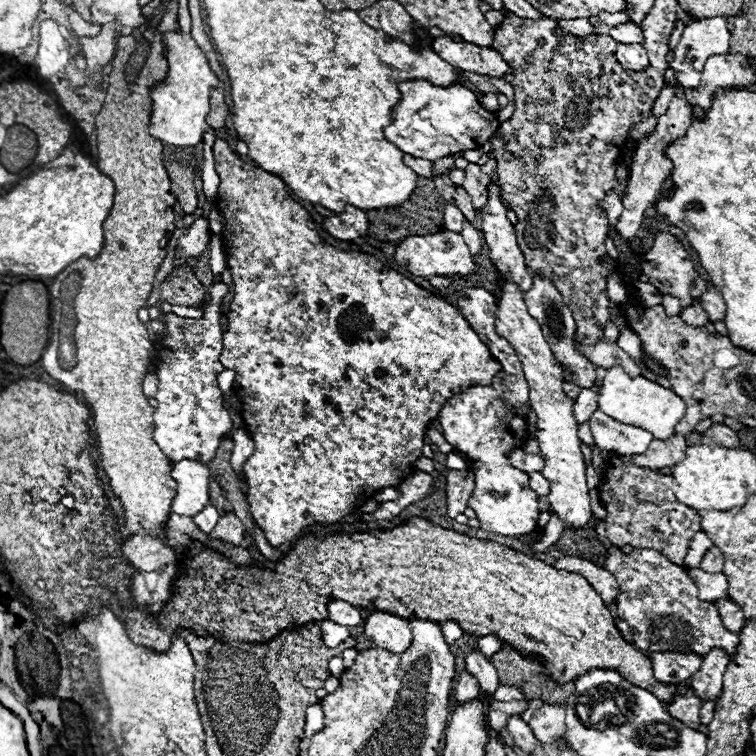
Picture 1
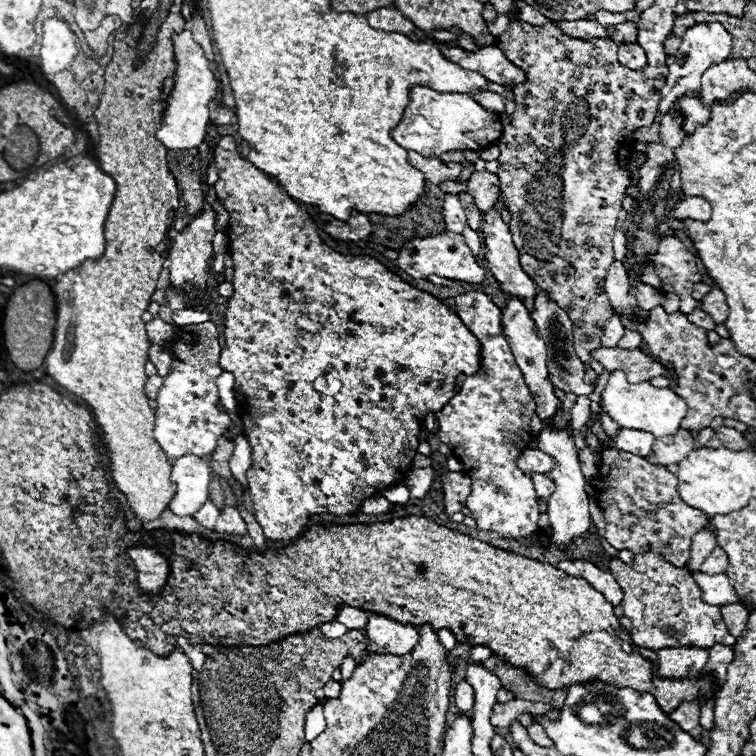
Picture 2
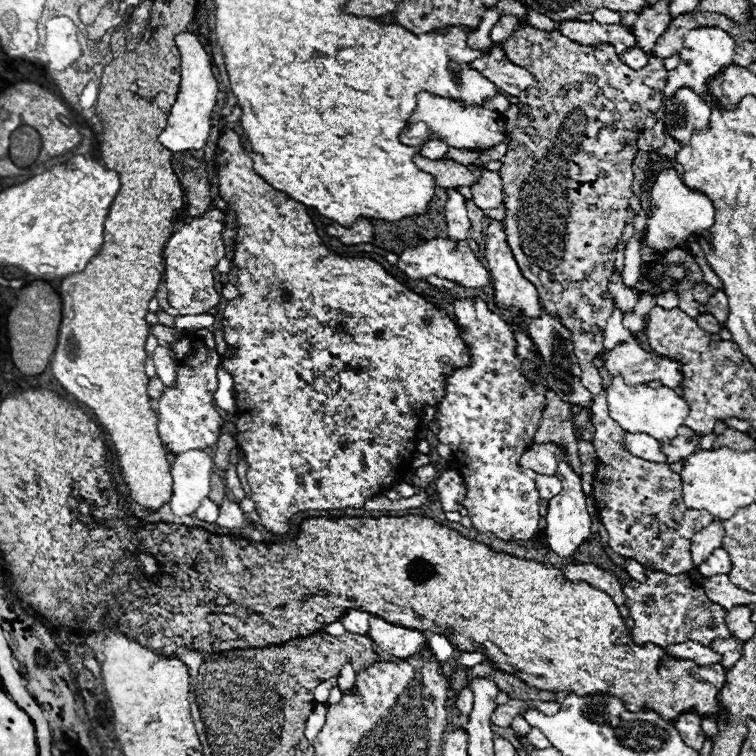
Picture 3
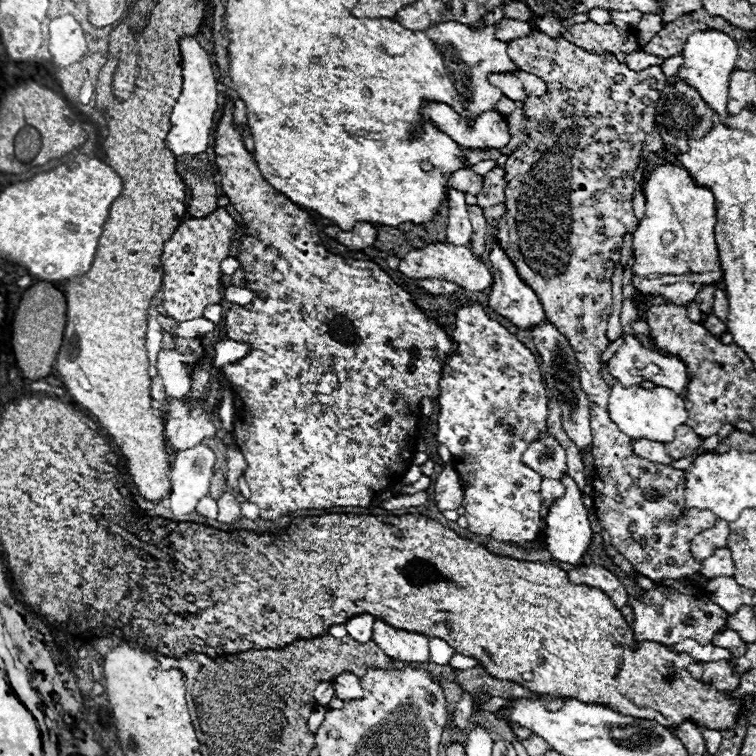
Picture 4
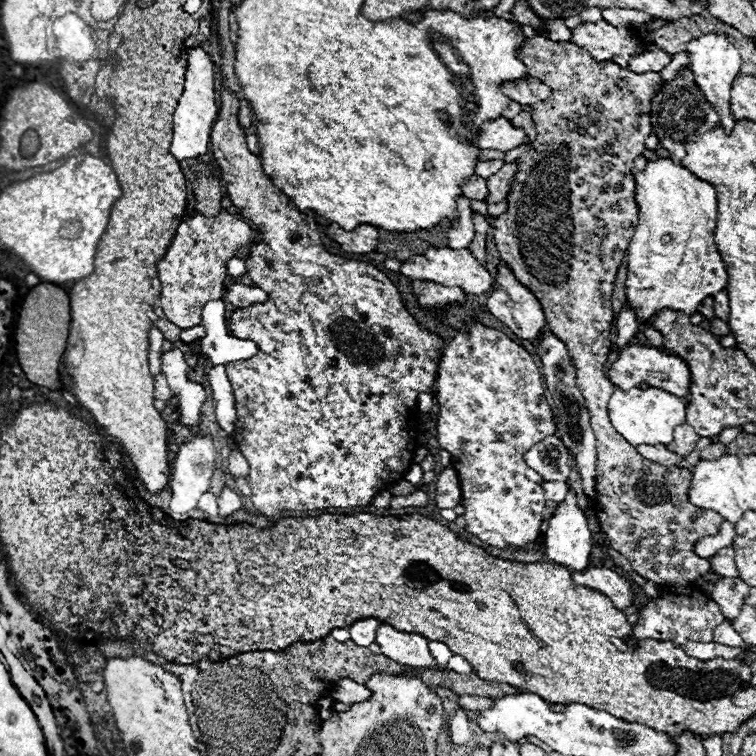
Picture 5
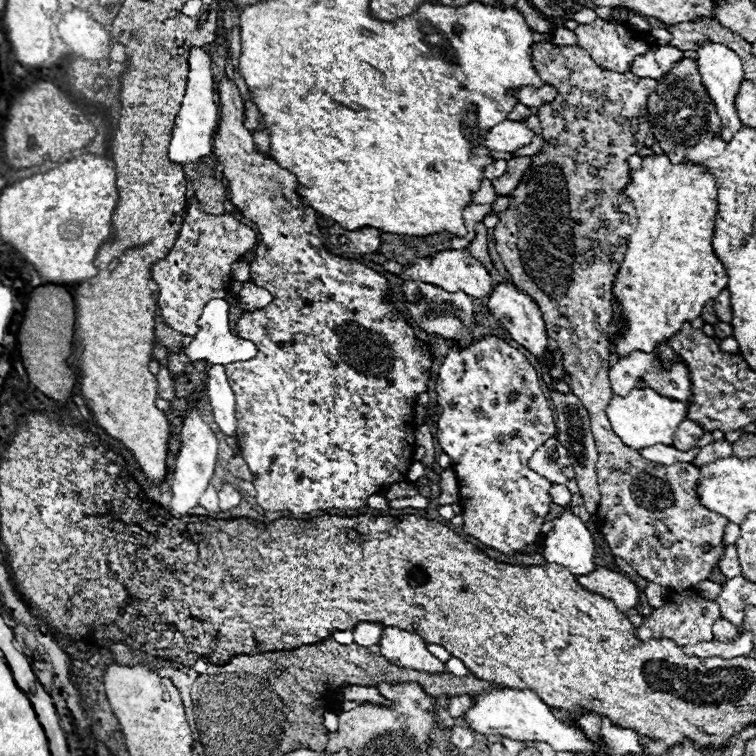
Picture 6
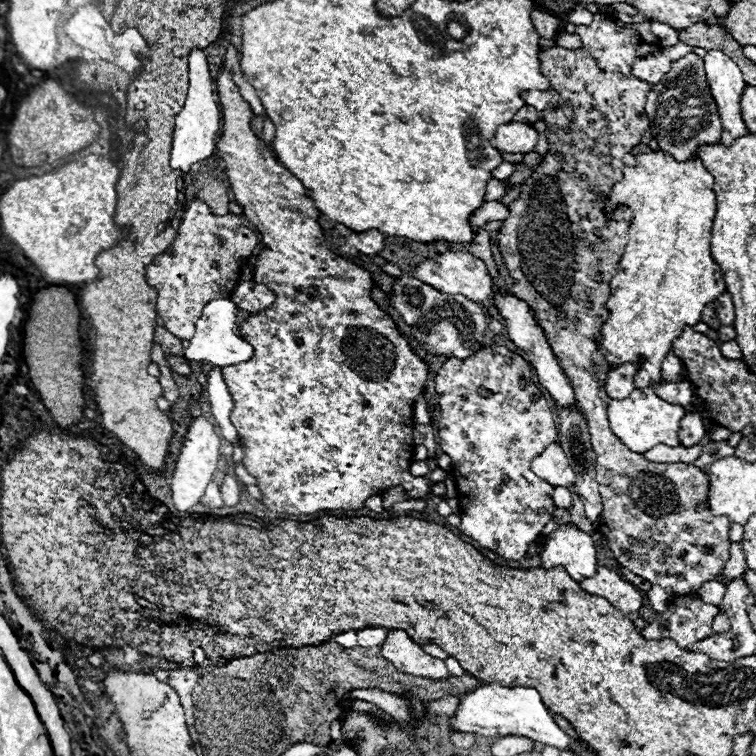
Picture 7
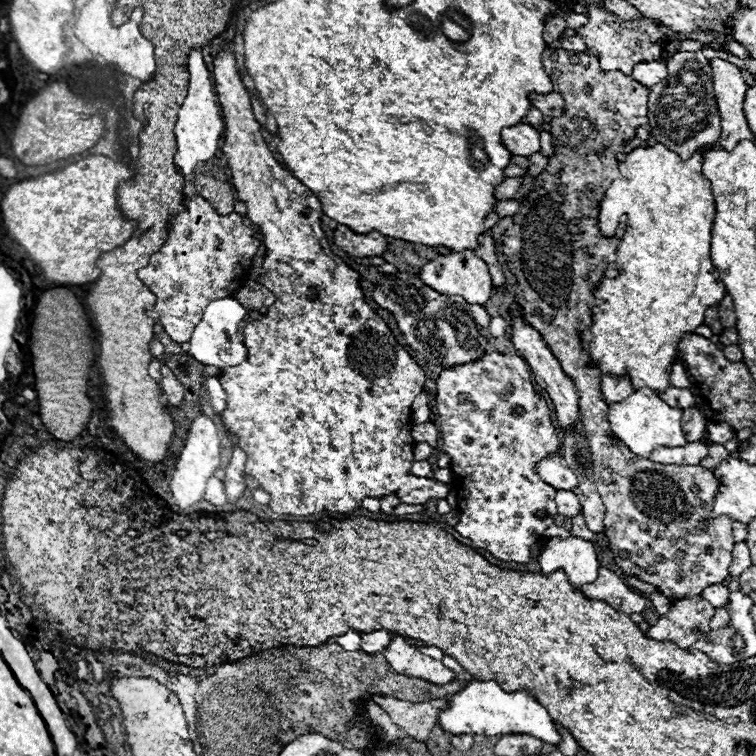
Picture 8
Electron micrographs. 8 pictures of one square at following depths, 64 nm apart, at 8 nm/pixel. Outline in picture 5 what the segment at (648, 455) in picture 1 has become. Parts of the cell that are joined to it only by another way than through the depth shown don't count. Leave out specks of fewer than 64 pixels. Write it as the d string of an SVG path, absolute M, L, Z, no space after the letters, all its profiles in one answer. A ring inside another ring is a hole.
M680 424L678 428L674 428L674 440L672 440L672 444L668 444L666 448L672 450L674 454L686 456L686 454L690 454L696 448L698 440L700 440L700 436L694 432L692 426Z

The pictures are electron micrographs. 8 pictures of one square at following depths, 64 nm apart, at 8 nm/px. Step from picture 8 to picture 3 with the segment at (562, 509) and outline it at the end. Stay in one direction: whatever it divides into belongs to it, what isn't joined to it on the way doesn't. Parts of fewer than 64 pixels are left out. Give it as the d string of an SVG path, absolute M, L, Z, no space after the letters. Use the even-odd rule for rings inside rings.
M538 474L536 476L536 484L538 484L540 498L546 498L546 500L556 496L562 490L562 484L560 484L560 480L556 476L542 476L542 474Z

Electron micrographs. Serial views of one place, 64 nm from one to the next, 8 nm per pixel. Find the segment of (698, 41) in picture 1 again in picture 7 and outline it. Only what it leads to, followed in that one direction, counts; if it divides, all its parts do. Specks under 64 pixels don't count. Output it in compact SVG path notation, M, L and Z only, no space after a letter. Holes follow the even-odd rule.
M712 48L704 56L706 64L706 80L710 84L710 92L718 104L718 112L722 118L722 136L720 142L730 146L738 136L748 132L742 114L740 114L740 98L744 92L744 78L738 64L718 48Z

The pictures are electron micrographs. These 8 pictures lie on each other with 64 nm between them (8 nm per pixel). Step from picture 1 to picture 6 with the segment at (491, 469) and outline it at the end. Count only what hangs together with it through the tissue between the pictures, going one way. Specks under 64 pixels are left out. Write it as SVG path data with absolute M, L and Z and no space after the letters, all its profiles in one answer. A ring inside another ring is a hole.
M488 334L474 340L466 348L454 344L448 350L438 370L436 394L442 410L437 422L436 439L438 446L452 458L452 470L458 478L464 518L462 530L504 554L522 552L538 538L552 502L548 494L550 482L528 468L528 458L538 446L558 432L536 368L506 340Z

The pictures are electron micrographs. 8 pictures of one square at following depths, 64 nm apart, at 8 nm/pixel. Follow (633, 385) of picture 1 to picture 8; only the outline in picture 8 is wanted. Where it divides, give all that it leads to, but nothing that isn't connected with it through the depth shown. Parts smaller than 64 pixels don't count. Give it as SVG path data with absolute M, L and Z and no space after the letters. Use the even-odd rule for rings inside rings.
M652 388L634 390L626 400L610 404L608 422L616 438L620 438L634 454L648 458L656 446L684 446L686 438L682 434L682 408L672 408L656 396Z

